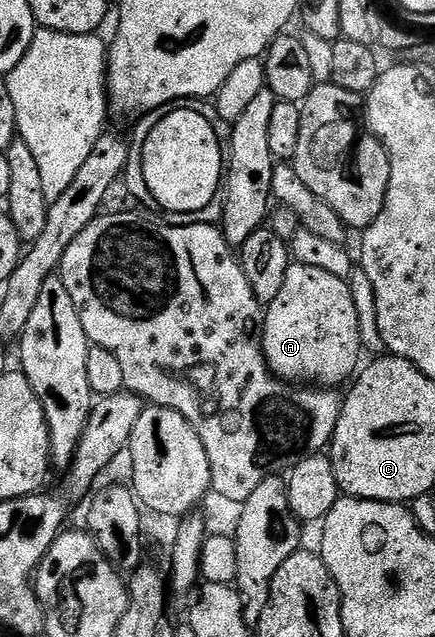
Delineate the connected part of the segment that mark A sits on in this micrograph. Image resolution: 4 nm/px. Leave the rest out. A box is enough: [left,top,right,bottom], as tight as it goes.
[262,262,364,387]

